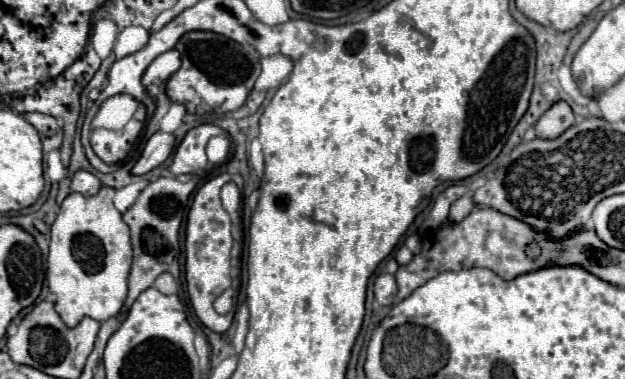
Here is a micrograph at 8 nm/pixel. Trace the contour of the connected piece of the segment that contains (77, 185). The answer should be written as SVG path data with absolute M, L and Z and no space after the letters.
M76 171L72 177L72 183L70 183L70 189L82 193L84 197L96 195L100 191L100 187L102 187L100 179L96 175L92 175L90 171Z

